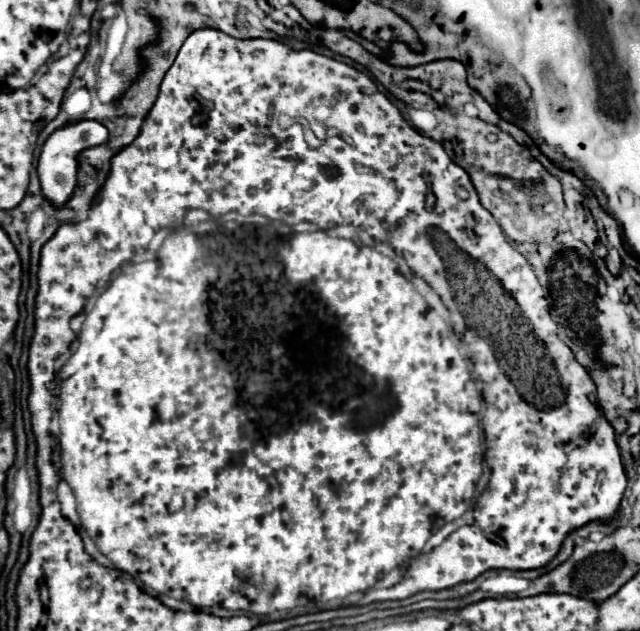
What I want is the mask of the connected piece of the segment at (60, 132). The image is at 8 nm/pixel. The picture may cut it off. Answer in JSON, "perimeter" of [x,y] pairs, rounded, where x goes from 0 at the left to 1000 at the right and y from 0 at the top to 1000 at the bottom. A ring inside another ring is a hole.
{"perimeter":[[[125,190],[119,197],[106,197],[84,208],[69,227],[63,244],[63,257],[59,257],[59,282],[63,282],[69,317],[75,317],[84,330],[100,330],[109,320],[109,314],[119,301],[122,244],[128,238],[119,238],[119,233],[150,231],[150,228],[163,228],[166,222],[169,222],[169,206],[150,190]]]}

